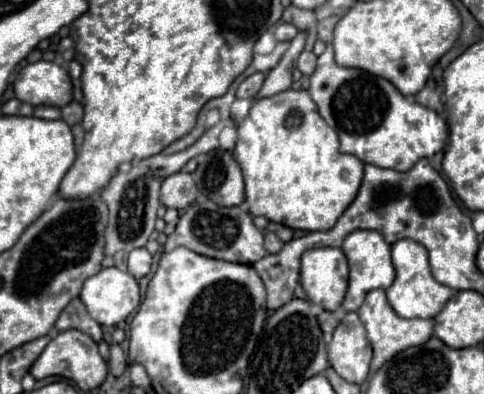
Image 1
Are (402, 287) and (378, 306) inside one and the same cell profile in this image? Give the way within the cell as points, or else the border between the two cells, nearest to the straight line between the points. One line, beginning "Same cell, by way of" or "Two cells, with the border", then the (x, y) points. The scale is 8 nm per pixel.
Two cells, with the border (386, 289), (386, 295), (389, 304), (391, 304), (393, 310), (399, 316), (401, 316), (401, 318), (434, 319)

